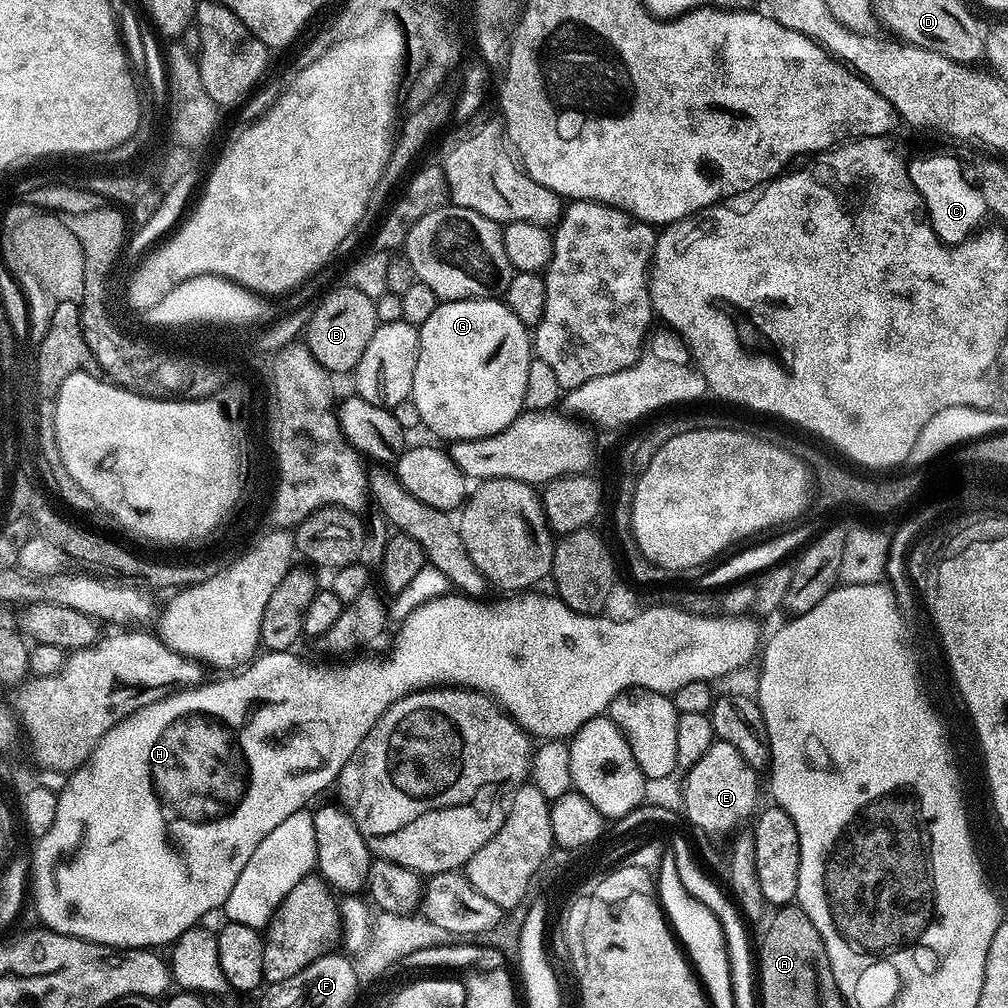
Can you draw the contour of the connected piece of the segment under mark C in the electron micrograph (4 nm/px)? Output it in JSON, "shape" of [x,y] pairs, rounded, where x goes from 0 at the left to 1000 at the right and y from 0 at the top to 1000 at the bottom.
{"shape":[[[923,151],[904,156],[901,172],[916,197],[921,221],[937,242],[955,242],[981,215],[979,200],[967,182],[960,181],[951,159],[938,151]]]}

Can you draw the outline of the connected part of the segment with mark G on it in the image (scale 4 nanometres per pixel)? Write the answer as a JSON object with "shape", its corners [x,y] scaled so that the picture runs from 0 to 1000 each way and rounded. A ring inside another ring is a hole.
{"shape":[[[499,297],[487,298],[441,298],[434,301],[431,312],[423,315],[423,319],[416,322],[417,346],[415,347],[415,363],[411,363],[411,379],[409,380],[408,396],[411,403],[415,403],[417,420],[426,425],[433,433],[441,433],[441,438],[473,437],[486,431],[494,431],[506,419],[510,419],[517,409],[521,408],[520,396],[522,395],[523,375],[526,372],[526,361],[530,356],[530,337],[526,326],[518,319],[514,319],[514,312],[510,312],[500,301]]]}

